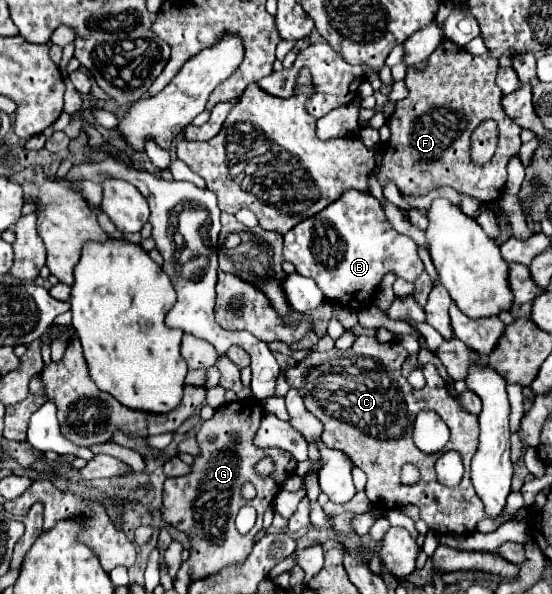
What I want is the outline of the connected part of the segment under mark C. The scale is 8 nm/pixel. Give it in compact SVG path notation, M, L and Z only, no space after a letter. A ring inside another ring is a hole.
M363 335L357 337L349 349L333 347L331 351L311 351L297 365L287 365L283 373L289 387L299 391L305 407L323 423L325 429L321 441L327 447L343 449L353 463L365 471L365 493L377 509L393 509L413 503L421 509L421 519L431 531L441 535L471 535L477 531L479 521L487 517L469 477L469 463L479 443L477 415L465 411L461 403L449 395L443 377L431 363L423 367L427 379L425 387L415 391L401 377L405 353L407 351L397 341L379 343L375 337ZM421 409L433 409L451 431L449 443L442 452L455 450L463 457L465 475L461 485L455 489L437 483L433 463L439 453L421 453L421 449L413 445L413 417L417 417ZM405 463L413 463L421 471L419 481L413 485L401 483L401 469Z

